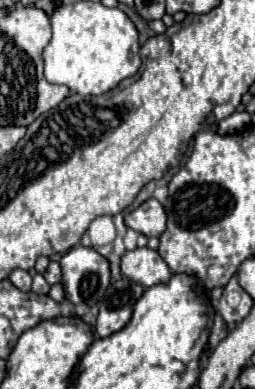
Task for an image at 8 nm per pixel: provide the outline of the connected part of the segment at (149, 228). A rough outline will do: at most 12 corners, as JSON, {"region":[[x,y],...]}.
{"region":[[154,197],[124,215],[146,237],[164,231],[164,207]]}

